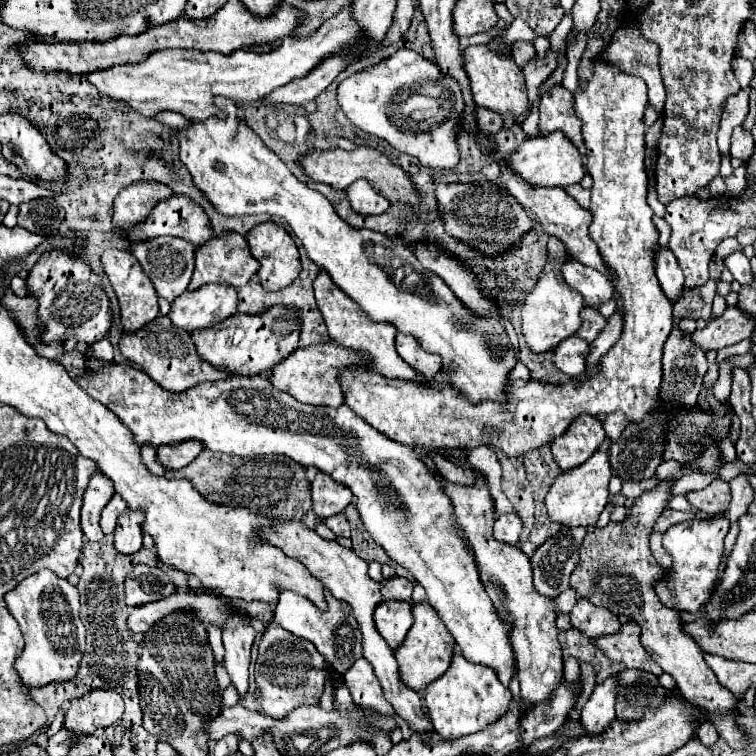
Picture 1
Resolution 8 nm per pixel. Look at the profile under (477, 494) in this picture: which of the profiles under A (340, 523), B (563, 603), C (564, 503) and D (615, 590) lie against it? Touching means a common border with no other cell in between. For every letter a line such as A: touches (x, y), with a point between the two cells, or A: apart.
A: apart
B: touches (553, 607)
C: apart
D: apart

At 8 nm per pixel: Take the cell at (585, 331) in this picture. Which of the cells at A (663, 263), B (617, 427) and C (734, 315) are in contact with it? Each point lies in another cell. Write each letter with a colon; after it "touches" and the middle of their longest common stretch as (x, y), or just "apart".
A: apart
B: apart
C: apart

